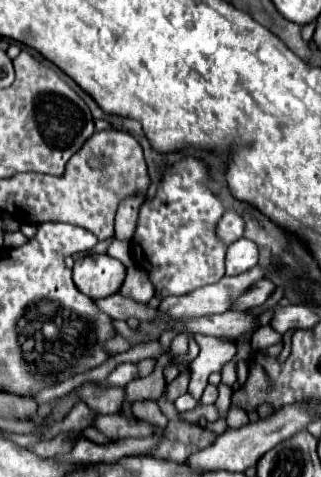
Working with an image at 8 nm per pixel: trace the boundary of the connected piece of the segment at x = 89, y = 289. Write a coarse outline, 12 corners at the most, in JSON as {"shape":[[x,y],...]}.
{"shape":[[110,255],[74,263],[74,283],[90,299],[120,291],[126,267]]}

